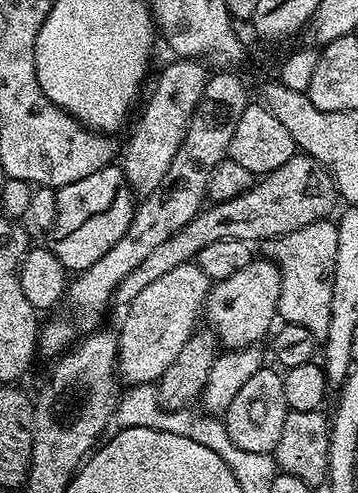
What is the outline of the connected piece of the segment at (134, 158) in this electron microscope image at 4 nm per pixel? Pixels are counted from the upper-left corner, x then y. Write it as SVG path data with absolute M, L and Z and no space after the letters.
M176 58L174 62L160 73L127 139L127 148L121 151L123 176L132 192L139 197L146 197L163 185L169 165L173 165L173 157L177 157L181 141L185 141L185 129L189 129L193 109L202 101L209 78L208 68L198 59Z

